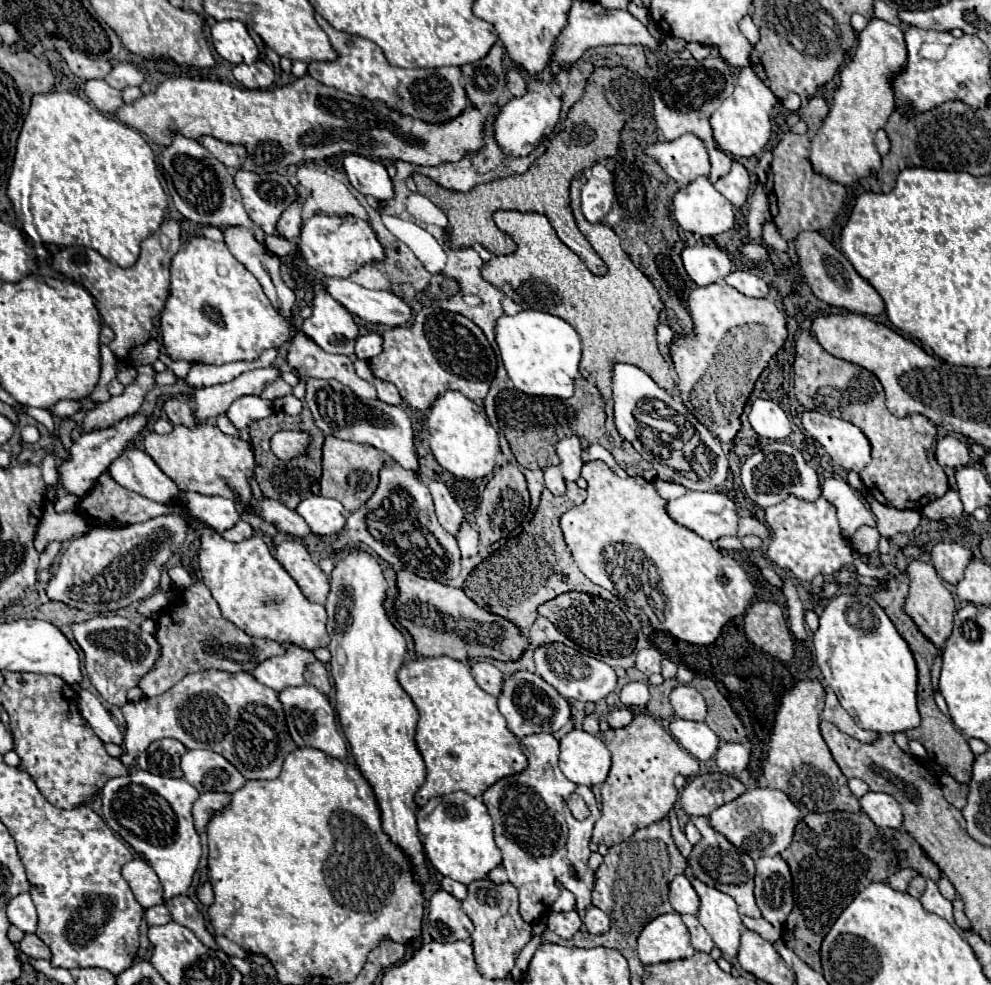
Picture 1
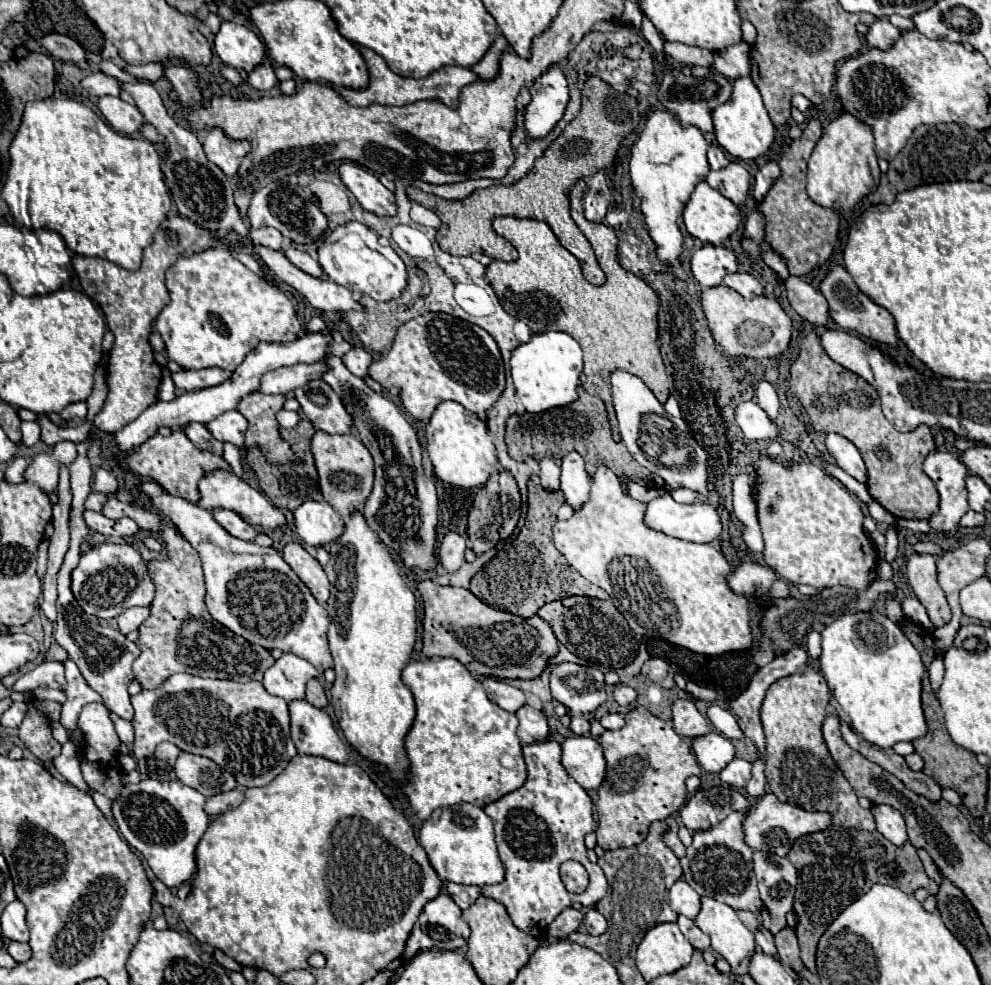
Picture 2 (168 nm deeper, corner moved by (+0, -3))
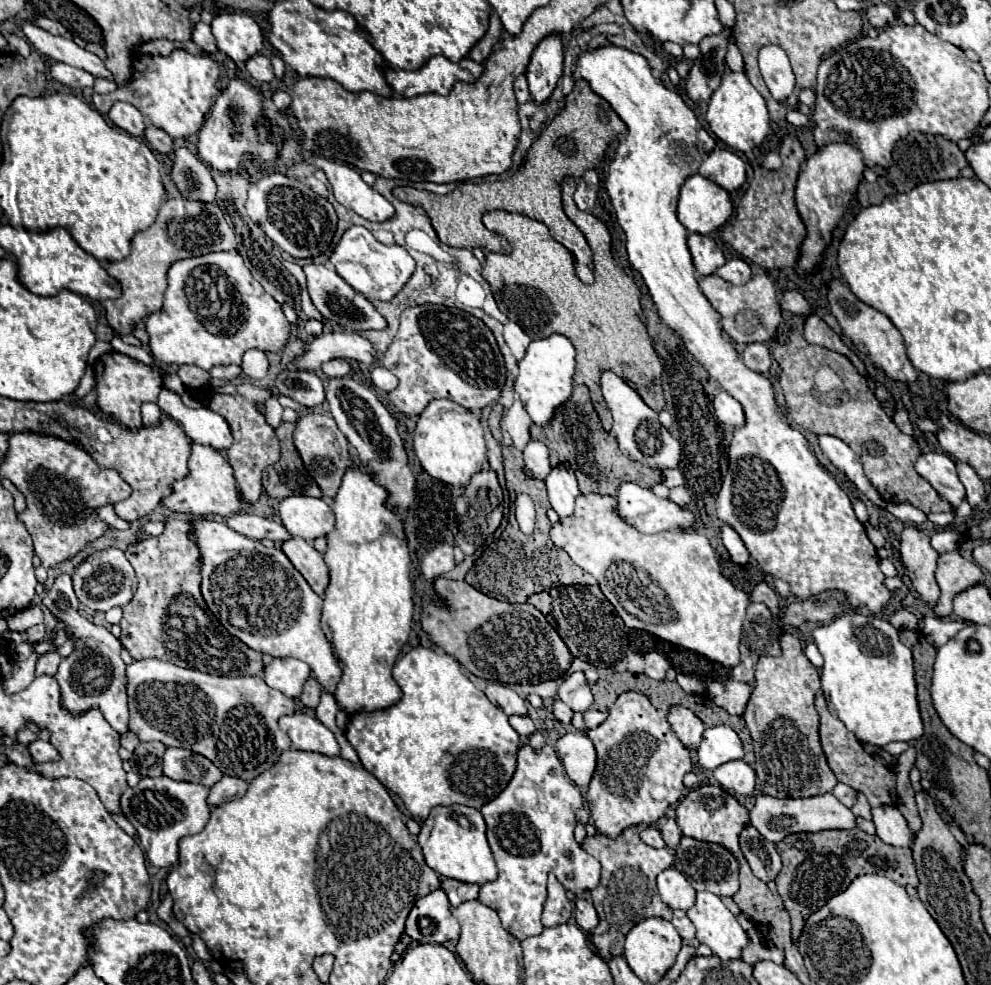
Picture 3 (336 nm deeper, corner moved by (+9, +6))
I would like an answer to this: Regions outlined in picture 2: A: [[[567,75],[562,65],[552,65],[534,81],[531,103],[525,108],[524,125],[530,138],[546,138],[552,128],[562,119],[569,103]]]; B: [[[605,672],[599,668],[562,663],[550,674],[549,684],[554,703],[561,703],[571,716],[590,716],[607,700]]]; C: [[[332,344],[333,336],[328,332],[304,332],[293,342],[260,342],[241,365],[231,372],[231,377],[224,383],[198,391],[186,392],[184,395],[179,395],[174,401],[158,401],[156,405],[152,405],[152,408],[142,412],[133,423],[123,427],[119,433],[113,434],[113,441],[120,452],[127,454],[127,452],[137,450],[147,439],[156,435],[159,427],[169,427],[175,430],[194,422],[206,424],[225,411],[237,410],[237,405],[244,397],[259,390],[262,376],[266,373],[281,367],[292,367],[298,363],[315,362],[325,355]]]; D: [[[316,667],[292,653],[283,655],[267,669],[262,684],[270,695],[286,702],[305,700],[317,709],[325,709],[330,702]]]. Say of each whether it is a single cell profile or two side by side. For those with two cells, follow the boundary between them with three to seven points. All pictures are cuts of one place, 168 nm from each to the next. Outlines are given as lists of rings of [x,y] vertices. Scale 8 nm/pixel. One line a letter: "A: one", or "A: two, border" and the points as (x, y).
A: one
B: one
C: one
D: two, border (319, 678), (312, 678), (306, 684), (304, 691), (305, 699)

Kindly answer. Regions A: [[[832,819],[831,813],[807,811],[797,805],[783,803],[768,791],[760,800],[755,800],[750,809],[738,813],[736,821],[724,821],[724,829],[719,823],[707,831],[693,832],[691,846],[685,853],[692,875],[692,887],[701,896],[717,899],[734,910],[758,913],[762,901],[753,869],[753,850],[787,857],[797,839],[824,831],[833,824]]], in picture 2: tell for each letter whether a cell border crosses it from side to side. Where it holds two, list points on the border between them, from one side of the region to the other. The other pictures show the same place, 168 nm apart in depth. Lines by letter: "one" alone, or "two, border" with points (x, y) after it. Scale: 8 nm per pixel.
A: two, border (749, 809), (742, 820), (742, 830), (745, 842), (753, 849)

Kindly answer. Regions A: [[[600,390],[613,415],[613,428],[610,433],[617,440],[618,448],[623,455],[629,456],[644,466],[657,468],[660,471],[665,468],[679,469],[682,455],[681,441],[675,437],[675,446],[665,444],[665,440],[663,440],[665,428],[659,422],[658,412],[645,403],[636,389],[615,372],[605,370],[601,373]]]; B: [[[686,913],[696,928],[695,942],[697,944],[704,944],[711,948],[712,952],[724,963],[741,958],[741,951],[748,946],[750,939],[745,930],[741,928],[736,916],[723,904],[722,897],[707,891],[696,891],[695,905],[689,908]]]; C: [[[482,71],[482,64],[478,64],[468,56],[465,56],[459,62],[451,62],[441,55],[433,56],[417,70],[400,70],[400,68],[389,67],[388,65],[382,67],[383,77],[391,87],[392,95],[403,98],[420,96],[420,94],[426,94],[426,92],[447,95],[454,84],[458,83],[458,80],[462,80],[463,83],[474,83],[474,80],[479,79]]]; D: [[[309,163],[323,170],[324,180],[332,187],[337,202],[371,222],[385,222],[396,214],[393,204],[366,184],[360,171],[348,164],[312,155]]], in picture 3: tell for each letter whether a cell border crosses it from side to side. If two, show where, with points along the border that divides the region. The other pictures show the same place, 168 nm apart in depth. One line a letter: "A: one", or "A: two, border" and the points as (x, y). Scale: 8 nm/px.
A: one
B: one
C: one
D: one

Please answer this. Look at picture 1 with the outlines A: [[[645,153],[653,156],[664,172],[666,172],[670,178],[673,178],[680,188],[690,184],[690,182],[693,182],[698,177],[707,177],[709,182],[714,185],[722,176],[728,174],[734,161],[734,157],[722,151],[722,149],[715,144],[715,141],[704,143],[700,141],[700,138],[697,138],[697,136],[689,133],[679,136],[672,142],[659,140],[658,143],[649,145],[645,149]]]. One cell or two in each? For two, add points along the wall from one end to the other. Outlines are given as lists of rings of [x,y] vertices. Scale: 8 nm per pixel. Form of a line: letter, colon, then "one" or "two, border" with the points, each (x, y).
A: two, border (705, 143), (704, 147), (710, 164), (708, 176)

